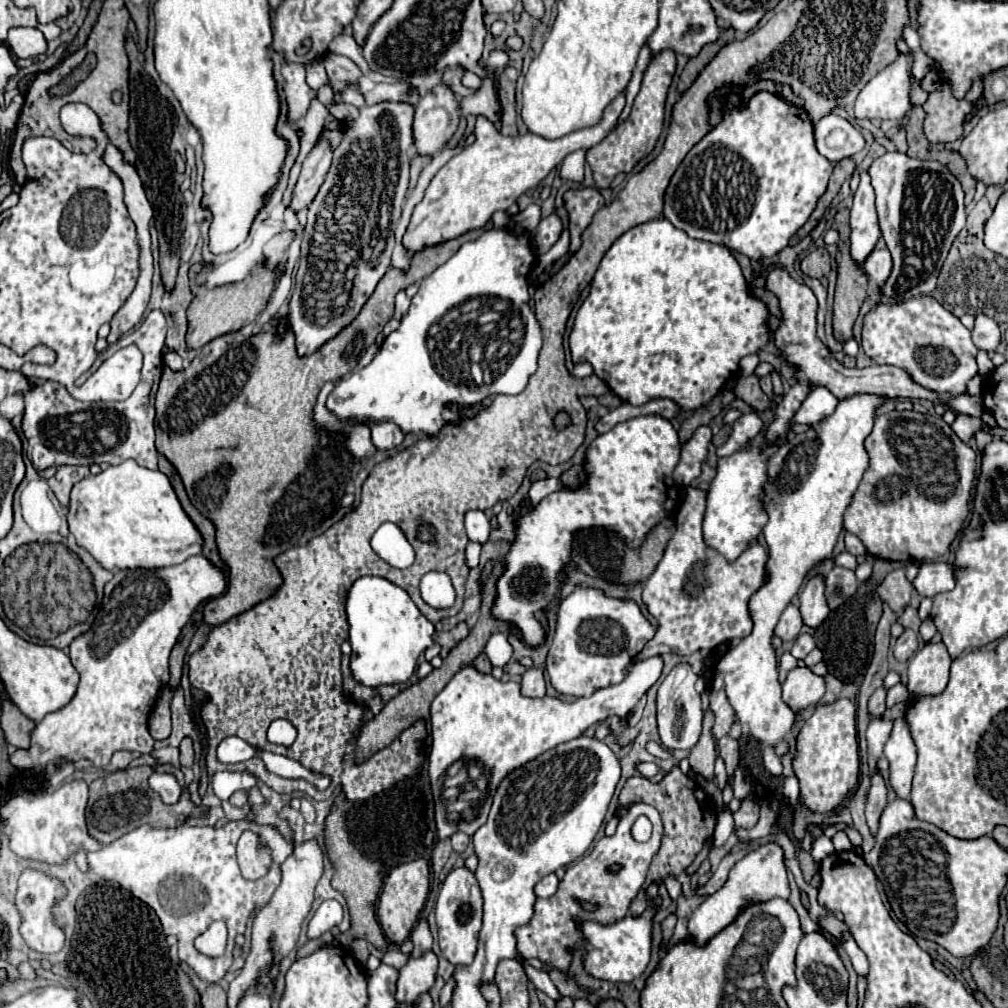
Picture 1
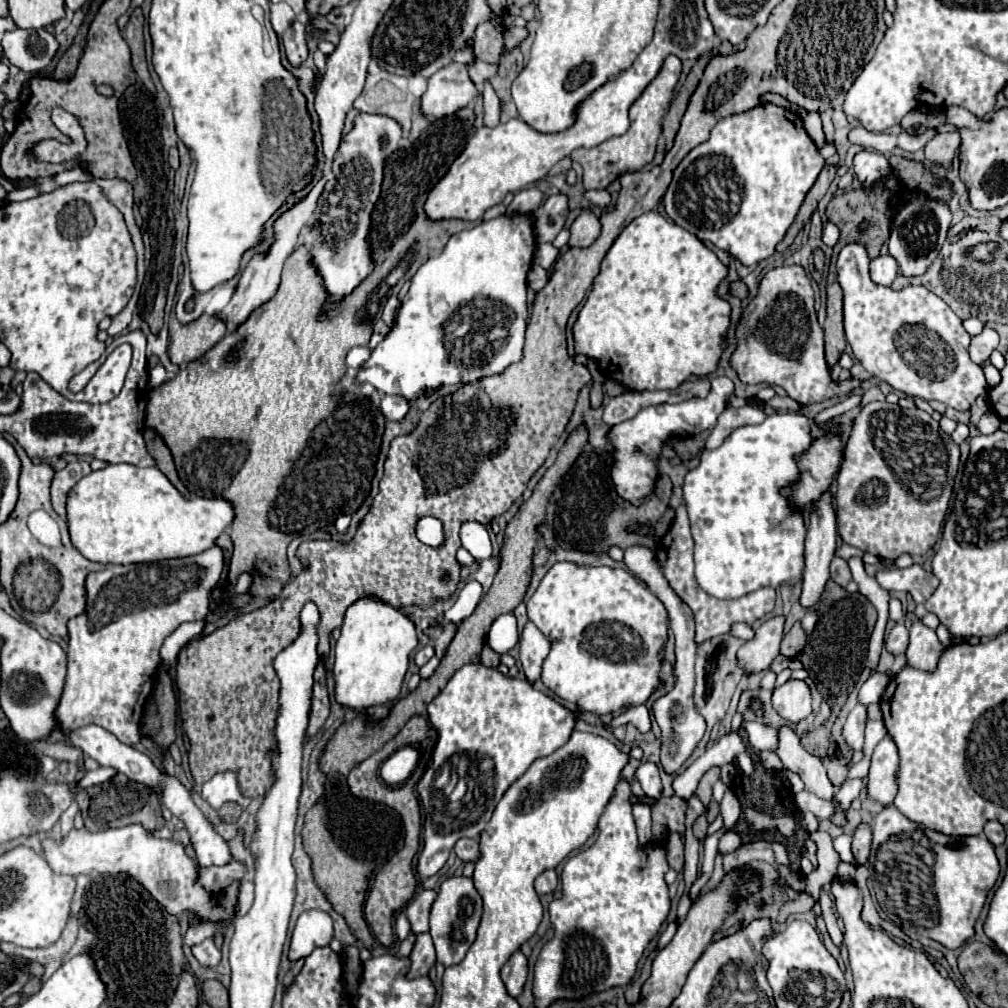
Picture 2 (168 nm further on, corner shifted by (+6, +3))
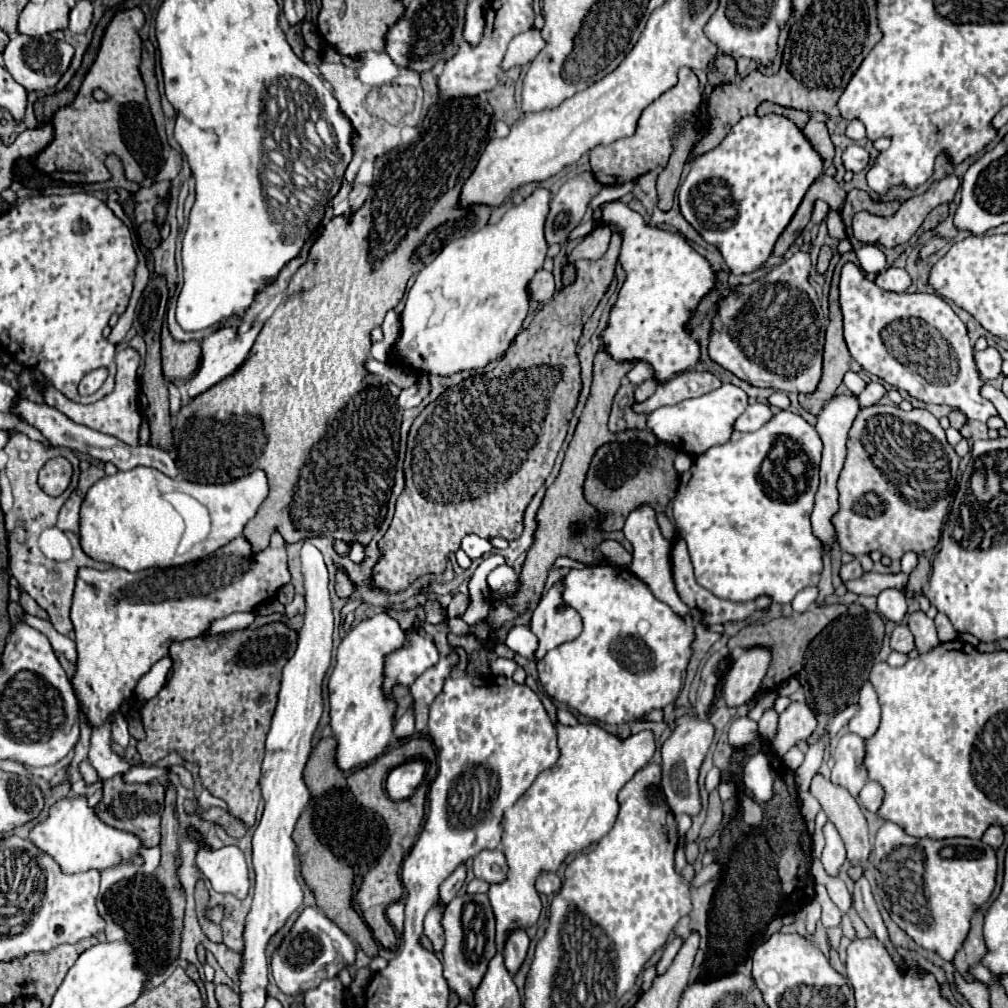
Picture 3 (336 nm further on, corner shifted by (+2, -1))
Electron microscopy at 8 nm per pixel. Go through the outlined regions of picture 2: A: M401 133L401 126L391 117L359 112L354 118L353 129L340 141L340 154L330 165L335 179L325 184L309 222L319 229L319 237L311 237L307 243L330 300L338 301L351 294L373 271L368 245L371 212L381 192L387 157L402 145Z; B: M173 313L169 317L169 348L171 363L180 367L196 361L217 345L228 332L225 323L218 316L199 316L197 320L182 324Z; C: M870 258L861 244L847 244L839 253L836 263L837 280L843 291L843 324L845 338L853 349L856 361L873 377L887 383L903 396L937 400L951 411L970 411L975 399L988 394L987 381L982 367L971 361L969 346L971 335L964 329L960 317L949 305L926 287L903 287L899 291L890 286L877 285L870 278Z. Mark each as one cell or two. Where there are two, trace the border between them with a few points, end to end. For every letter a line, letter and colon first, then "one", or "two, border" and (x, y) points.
A: one
B: one
C: one

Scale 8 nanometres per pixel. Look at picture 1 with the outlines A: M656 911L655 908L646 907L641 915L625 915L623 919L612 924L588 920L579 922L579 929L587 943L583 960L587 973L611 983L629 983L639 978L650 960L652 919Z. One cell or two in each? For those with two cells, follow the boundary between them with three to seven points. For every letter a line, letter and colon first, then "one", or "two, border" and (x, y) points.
A: one

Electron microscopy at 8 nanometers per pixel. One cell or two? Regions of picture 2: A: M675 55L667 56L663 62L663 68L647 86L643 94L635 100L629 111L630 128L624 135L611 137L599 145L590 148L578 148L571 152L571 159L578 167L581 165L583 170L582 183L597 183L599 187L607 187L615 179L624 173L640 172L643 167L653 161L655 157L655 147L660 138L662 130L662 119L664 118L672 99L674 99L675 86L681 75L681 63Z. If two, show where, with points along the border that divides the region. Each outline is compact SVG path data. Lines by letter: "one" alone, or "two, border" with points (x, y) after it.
A: one

